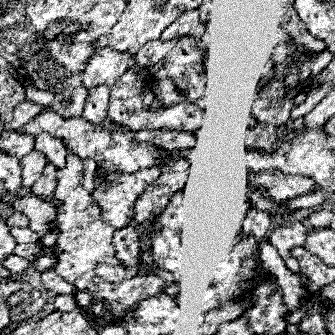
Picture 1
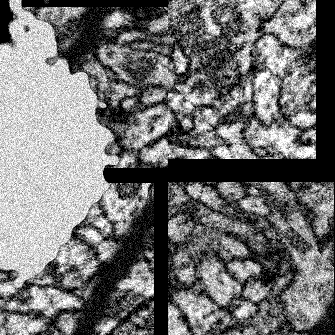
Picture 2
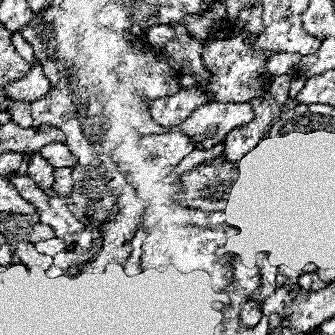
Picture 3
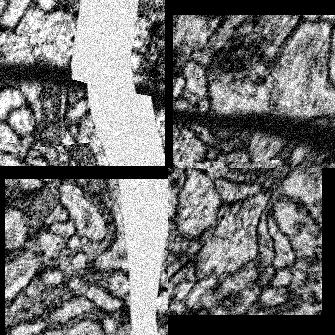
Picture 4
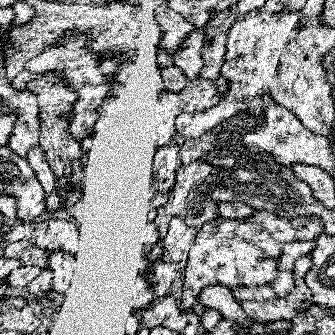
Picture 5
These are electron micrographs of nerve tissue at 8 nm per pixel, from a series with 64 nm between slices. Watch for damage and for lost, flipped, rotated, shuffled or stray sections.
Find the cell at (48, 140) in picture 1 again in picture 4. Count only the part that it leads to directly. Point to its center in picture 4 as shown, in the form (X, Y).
(24, 122)

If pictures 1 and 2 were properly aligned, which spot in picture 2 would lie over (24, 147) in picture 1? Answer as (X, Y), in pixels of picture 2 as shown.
(204, 153)

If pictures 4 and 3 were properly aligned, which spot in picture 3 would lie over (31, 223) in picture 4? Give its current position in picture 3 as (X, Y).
(13, 244)

